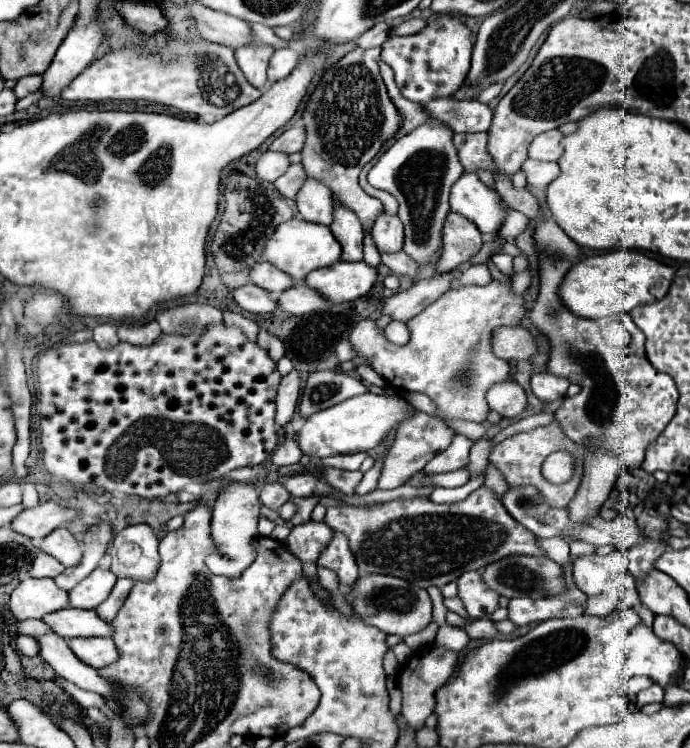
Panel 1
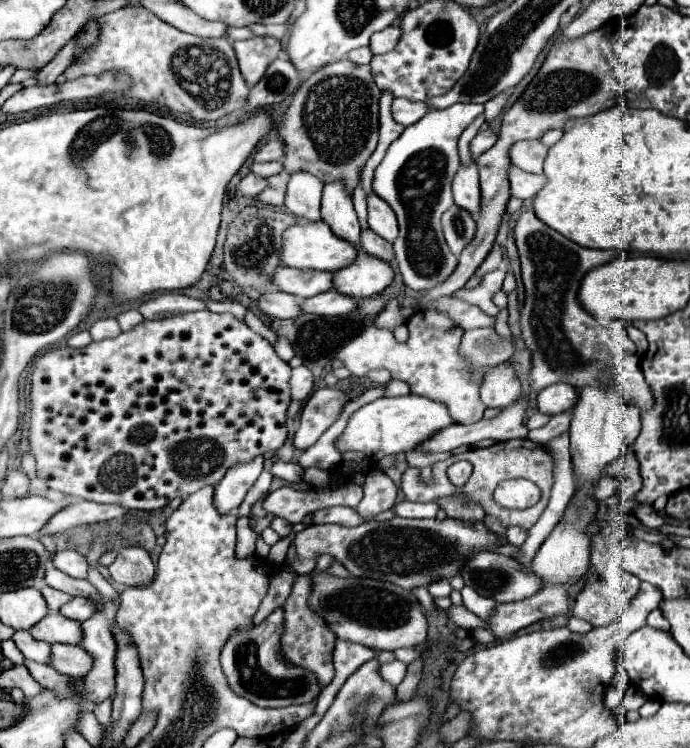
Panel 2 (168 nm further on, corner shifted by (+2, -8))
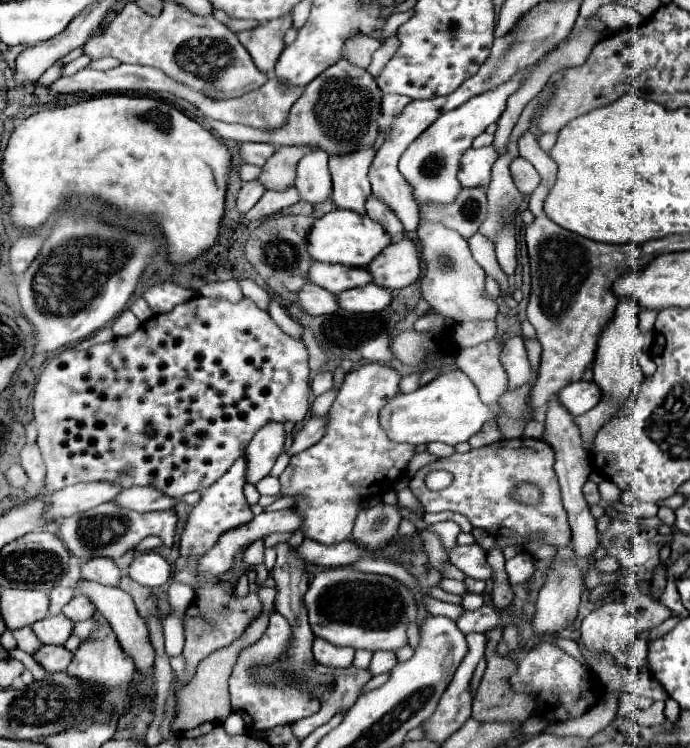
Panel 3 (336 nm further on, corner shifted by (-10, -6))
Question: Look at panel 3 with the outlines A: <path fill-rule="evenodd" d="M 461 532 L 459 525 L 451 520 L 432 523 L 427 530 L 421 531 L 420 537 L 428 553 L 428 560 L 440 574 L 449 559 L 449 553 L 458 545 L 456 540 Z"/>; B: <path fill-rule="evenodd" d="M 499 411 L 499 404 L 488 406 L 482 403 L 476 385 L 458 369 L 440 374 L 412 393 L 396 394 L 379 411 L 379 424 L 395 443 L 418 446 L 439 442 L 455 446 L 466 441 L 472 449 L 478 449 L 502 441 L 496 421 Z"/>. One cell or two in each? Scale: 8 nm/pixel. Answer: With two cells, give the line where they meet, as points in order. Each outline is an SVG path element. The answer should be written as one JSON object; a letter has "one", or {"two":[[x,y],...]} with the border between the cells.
{"A":{"two":[[427,530],[433,532],[438,537],[443,549],[448,554]]},"B":{"two":[[495,421],[493,419],[487,421],[468,441]]}}

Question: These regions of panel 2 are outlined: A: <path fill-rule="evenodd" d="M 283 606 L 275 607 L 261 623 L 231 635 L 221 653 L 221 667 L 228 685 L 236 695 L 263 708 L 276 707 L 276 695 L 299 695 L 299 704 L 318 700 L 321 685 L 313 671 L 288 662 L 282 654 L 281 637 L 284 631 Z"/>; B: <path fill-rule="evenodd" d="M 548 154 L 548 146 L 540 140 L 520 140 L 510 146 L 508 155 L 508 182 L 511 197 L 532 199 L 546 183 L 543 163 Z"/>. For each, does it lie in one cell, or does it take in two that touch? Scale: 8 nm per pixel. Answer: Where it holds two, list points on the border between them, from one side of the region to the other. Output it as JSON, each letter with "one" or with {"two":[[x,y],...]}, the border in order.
{"A":"one","B":{"two":[[511,165],[518,166],[528,172],[542,174]]}}

